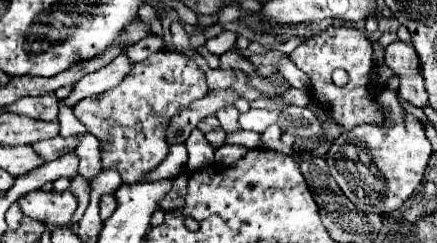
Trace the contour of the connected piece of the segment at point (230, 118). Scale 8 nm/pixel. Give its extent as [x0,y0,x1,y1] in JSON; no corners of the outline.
[216,107,242,133]

